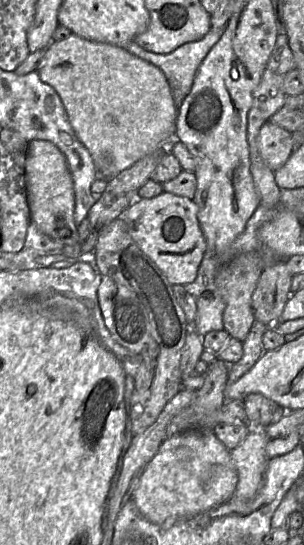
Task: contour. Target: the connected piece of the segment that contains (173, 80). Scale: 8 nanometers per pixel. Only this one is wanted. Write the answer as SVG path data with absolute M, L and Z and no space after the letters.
M224 29L210 30L203 38L187 43L169 54L156 54L135 42L125 46L134 56L158 67L165 75L176 107L189 94L195 75L205 57L222 36Z

